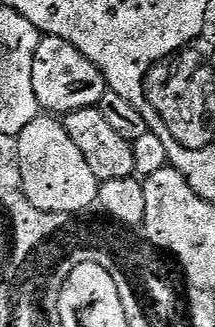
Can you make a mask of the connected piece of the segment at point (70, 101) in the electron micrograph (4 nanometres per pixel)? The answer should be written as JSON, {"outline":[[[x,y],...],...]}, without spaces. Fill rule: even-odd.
{"outline":[[[48,36],[42,38],[33,61],[33,89],[40,110],[51,115],[66,115],[102,106],[103,96],[109,93],[108,83],[101,70],[89,59],[85,59],[77,47],[60,37]]]}

